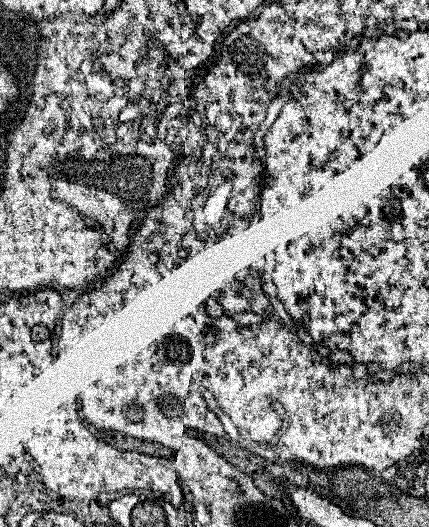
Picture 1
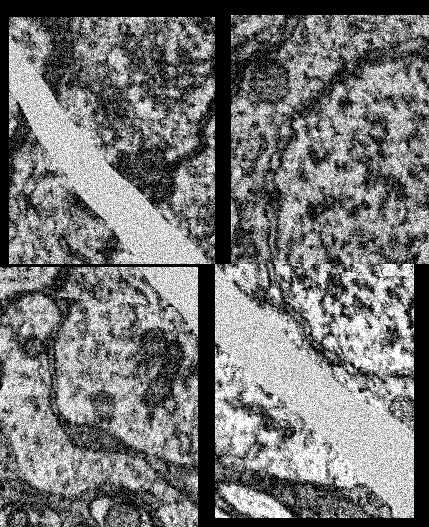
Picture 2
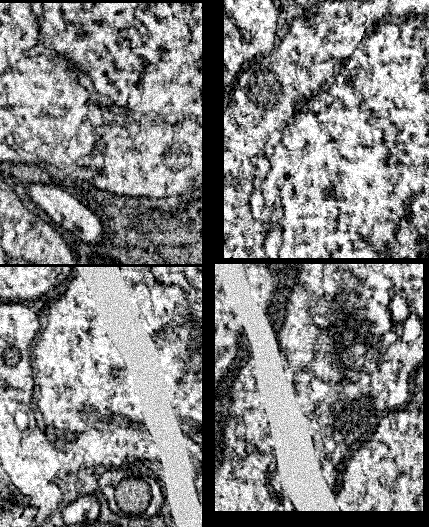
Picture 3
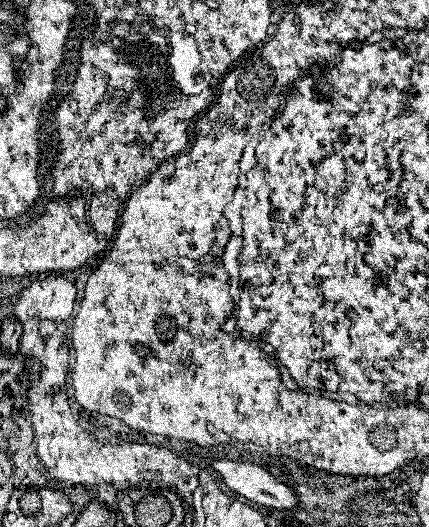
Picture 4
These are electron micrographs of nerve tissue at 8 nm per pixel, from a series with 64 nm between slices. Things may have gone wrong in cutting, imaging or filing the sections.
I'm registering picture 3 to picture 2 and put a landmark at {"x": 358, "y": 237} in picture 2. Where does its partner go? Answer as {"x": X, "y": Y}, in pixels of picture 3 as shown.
{"x": 380, "y": 207}

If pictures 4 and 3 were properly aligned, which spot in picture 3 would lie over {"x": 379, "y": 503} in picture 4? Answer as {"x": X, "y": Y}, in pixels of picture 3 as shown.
{"x": 168, "y": 225}

